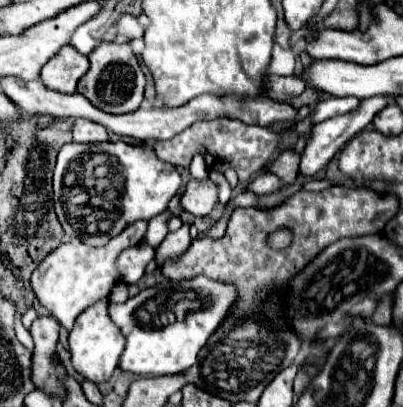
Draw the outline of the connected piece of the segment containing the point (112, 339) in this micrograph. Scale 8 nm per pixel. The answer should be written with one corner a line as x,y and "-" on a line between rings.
108,299
94,303
92,307
88,307
86,311
82,311
78,315
74,329
70,331
68,343
70,343
72,365
80,375
84,375
86,379
90,379
94,383
102,383
102,381
110,379
110,375
114,373
118,359
124,351
124,335
122,335
122,331
118,331
118,327
114,327
114,323
108,315

